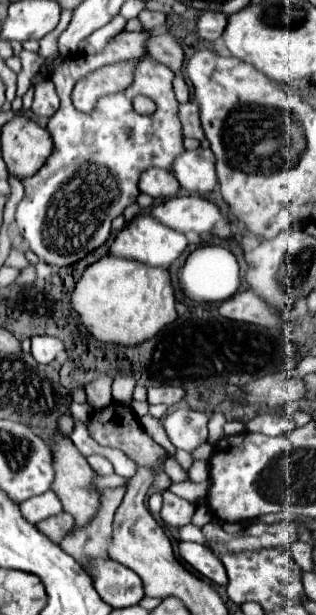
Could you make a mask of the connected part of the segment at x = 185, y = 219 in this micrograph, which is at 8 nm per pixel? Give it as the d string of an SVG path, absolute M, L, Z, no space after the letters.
M176 196L154 206L150 216L172 230L180 230L182 234L204 234L210 232L210 228L220 220L220 210L216 204L200 196Z

